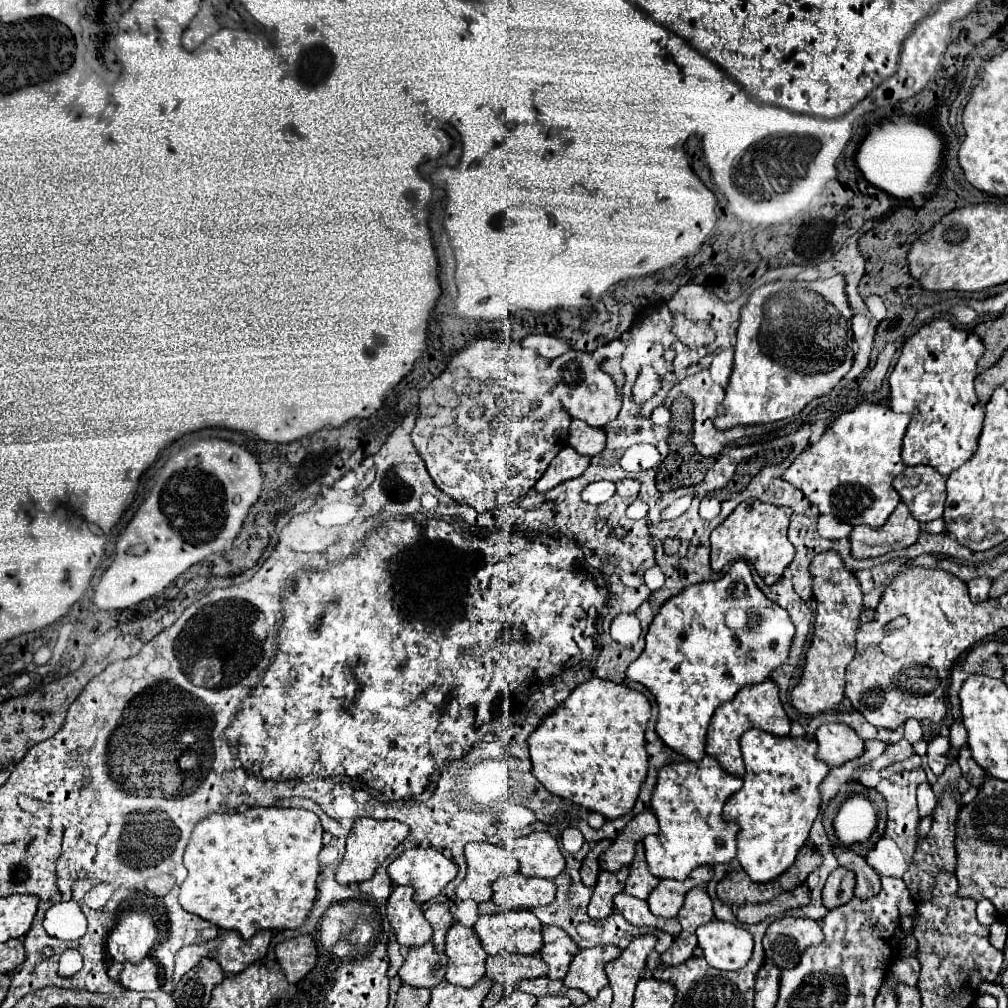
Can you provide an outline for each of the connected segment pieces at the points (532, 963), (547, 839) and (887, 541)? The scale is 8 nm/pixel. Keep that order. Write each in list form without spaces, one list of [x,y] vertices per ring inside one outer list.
[[[494,954],[486,960],[486,976],[492,980],[492,988],[488,996],[484,998],[482,1006],[494,1006],[502,996],[504,988],[512,986],[518,980],[524,978],[540,978],[548,972],[548,966],[544,960],[534,956],[522,956],[522,954]]]
[[[532,832],[516,840],[514,856],[524,876],[554,880],[566,866],[566,860],[550,832]]]
[[[900,502],[890,518],[880,526],[880,530],[872,530],[870,526],[854,526],[850,532],[850,554],[854,558],[876,558],[884,556],[890,550],[908,548],[918,540],[920,528],[918,522],[908,514],[908,506]]]

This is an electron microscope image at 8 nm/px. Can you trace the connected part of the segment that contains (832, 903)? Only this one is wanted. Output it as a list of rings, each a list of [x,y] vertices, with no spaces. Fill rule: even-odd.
[[[836,868],[828,880],[826,880],[826,886],[822,890],[822,902],[828,910],[836,908],[836,906],[842,906],[844,902],[852,900],[854,896],[854,874],[848,874],[848,870],[844,868]]]

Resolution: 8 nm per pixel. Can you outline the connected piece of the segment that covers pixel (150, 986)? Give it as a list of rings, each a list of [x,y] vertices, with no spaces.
[[[144,958],[136,966],[124,962],[120,982],[128,990],[144,990],[144,992],[158,990],[160,988],[160,984],[158,984],[158,966],[154,964],[152,958]]]

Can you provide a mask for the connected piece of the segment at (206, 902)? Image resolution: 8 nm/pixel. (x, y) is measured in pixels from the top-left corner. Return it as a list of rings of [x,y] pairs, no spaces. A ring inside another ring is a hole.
[[[248,808],[244,814],[210,814],[198,822],[184,852],[188,878],[180,886],[180,904],[186,912],[200,916],[224,930],[236,930],[252,938],[258,930],[296,930],[304,924],[314,900],[320,874],[318,854],[322,850],[322,826],[314,812],[294,808]]]

